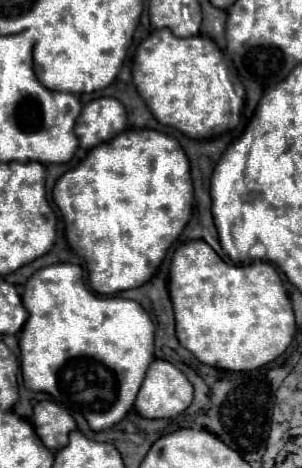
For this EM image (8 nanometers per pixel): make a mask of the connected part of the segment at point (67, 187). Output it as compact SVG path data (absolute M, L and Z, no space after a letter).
M127 129L111 141L93 147L79 167L67 171L55 183L53 201L63 215L65 235L71 249L89 263L89 287L99 295L135 289L151 279L167 249L191 219L193 183L189 161L173 137L151 129Z

